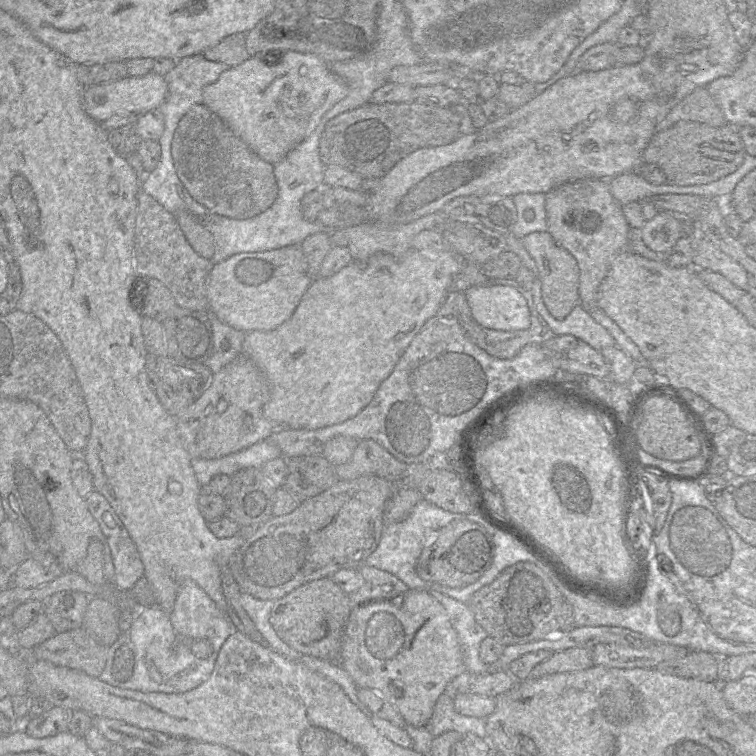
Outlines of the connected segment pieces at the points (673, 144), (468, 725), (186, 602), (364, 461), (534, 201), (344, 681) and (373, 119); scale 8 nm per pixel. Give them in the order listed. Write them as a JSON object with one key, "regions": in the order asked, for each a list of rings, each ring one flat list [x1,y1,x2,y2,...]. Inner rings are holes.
{"regions":[[[680,121,653,135,643,152,643,163,660,167,667,184,698,185,717,181,735,172,746,154,737,127,730,124,712,127,695,121]],[[445,692,438,698,426,727,433,737,445,732,456,731,462,736,473,733,487,739,485,719,457,713,454,709,453,699]],[[186,579,182,582,172,611,169,613,171,624,176,631,177,645,181,645,181,638,196,640,207,638,213,646,213,652,219,652,226,639,237,629,227,615,221,611,216,603,201,589,196,582]],[[360,440,351,459,334,467,339,480,352,480,363,475,375,475,388,481,400,481,407,465,395,459,373,440]],[[519,193,512,197,517,216,511,233,518,239,533,232,545,232,547,220,545,194]],[[303,655,298,660,293,660,304,664,312,671,324,676,338,684,346,693,352,703,354,703,368,718,374,714,367,708,358,697,358,687,351,676,340,666,339,663,323,660,314,656]],[[368,102,353,110,343,112,326,123,319,140,319,156,325,167,341,166,359,174,363,179,381,179,410,153,425,147,447,145,456,140,459,135,456,119,449,108,423,103,375,104]]]}

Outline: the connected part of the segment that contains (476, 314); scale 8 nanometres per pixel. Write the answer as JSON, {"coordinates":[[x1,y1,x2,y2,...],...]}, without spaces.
{"coordinates":[[505,285,472,286,465,292,472,318,480,326,499,331,530,327,527,301,514,288]]}

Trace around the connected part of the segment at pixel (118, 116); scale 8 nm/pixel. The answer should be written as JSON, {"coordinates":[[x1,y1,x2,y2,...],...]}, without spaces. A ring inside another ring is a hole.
{"coordinates":[[151,71,144,76,127,76,121,80,88,86,83,91,85,112,107,131,135,124,147,112,159,108,166,100,168,86,163,76]]}

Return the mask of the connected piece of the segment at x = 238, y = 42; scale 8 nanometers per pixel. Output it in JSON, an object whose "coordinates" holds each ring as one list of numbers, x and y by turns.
{"coordinates":[[235,33,229,35,217,45,205,50,202,56,206,60,221,62,229,67,237,66,250,58,246,50,246,34]]}

